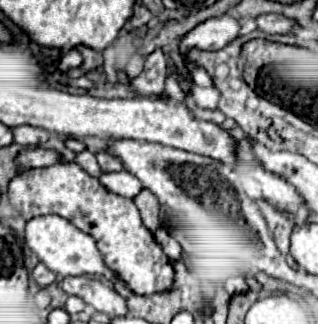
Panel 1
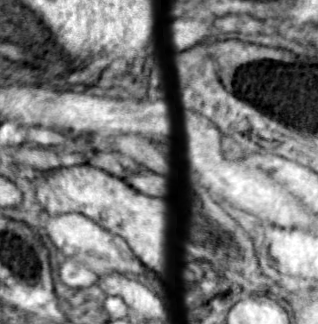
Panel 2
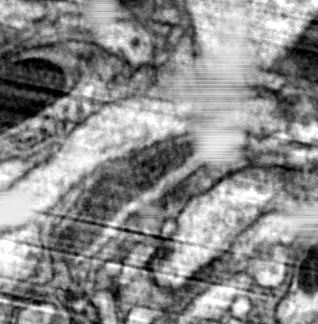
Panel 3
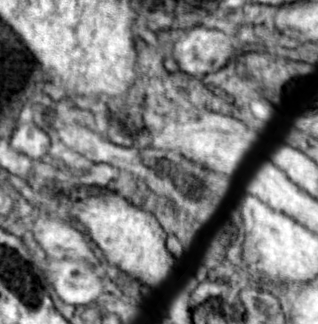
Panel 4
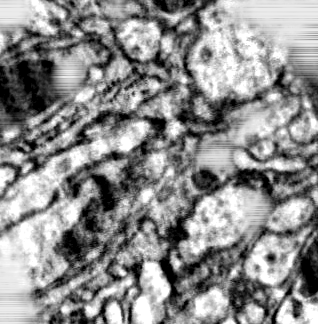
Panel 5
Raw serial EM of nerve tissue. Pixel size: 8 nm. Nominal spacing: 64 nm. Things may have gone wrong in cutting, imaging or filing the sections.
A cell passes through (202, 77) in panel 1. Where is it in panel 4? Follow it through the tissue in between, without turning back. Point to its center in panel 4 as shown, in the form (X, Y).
(202, 50)

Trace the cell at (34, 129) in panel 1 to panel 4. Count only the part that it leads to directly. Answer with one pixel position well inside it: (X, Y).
(75, 161)

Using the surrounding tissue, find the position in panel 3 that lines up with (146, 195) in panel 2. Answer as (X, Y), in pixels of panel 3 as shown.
(201, 195)

